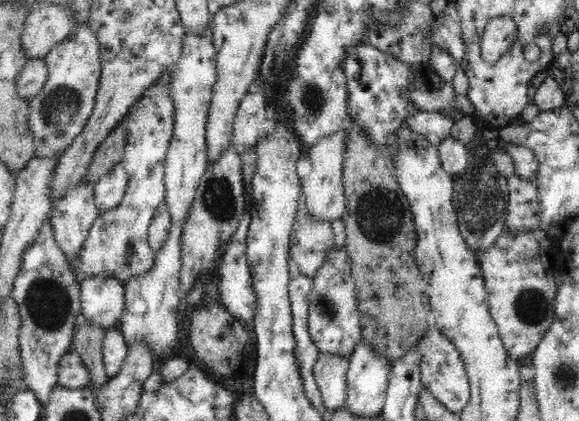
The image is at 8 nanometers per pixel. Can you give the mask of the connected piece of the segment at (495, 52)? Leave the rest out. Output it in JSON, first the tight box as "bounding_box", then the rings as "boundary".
{"bounding_box":[481,16,518,63],"boundary":[[[500,16],[488,23],[481,53],[484,60],[495,63],[516,42],[518,25],[509,16]]]}

